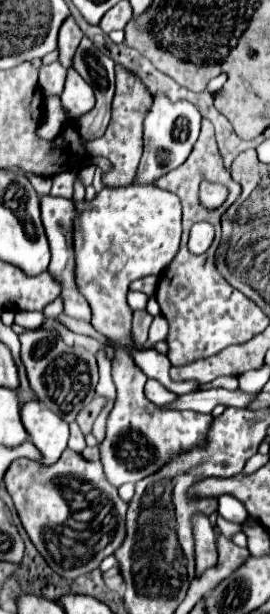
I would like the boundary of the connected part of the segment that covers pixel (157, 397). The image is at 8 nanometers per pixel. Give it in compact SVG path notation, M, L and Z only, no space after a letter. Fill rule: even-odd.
M148 379L148 383L146 383L146 391L152 393L152 399L150 401L154 405L166 405L166 403L172 403L176 399L174 393L166 391L158 381L152 381L152 379ZM150 385L152 385L152 389L150 389Z

